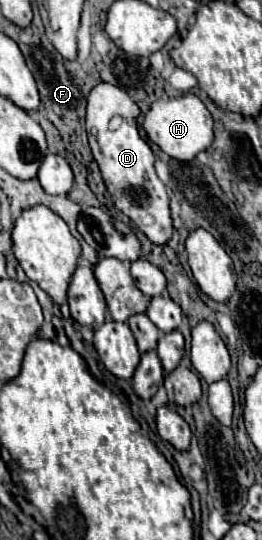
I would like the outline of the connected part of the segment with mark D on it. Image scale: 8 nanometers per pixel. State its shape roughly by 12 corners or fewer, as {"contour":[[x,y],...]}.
{"contour":[[90,90],[86,132],[114,206],[154,244],[172,236],[168,194],[138,104]]}

